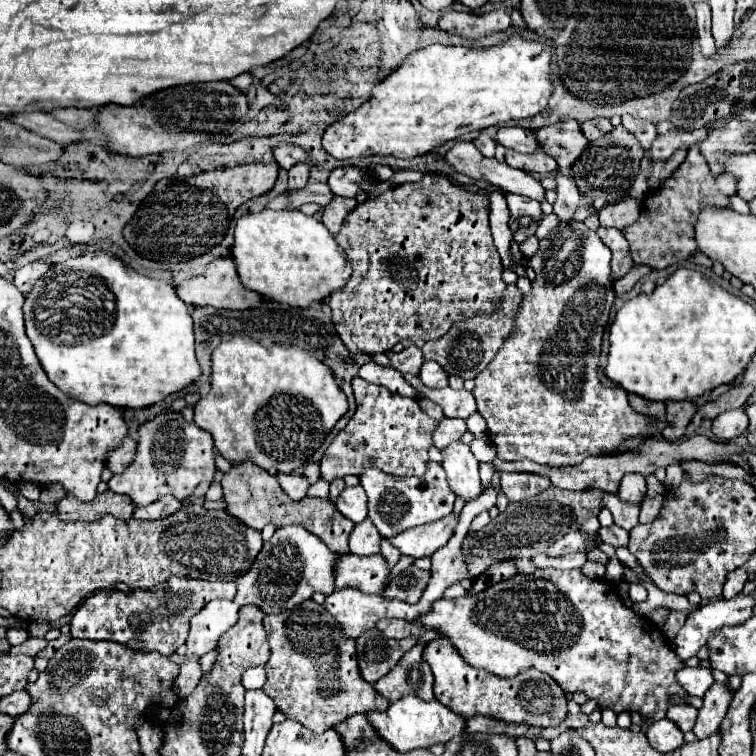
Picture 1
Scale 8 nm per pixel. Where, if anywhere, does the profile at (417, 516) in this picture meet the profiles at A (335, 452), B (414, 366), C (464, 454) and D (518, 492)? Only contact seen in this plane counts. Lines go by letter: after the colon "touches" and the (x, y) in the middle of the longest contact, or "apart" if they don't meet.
A: touches (392, 473)
B: apart
C: touches (447, 481)
D: apart

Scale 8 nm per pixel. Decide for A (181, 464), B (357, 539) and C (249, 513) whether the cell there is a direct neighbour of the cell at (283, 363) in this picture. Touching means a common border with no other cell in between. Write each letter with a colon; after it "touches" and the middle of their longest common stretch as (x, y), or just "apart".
A: touches (208, 433)
B: apart
C: touches (256, 465)

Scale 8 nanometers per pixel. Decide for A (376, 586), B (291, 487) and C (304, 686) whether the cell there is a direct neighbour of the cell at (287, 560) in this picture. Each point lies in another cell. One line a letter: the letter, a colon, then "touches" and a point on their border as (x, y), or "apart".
A: touches (333, 572)
B: apart
C: touches (289, 609)

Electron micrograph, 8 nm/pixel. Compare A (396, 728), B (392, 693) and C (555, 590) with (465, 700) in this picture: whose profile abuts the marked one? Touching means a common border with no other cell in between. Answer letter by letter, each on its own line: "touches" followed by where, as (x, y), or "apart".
A: touches (450, 709)
B: touches (430, 669)
C: touches (500, 676)

